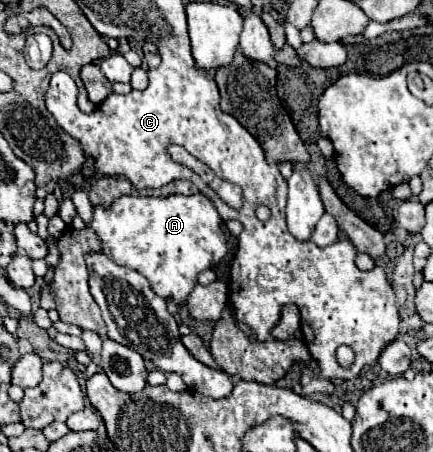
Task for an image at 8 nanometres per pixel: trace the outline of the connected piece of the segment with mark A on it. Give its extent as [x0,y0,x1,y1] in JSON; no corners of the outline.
[89,194,227,304]

